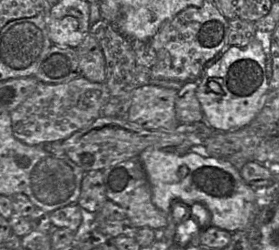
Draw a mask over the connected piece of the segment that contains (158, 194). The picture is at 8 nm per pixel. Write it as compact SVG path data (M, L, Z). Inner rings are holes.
M157 148L145 149L138 160L146 172L153 204L167 217L171 212L174 214L174 202L183 203L183 206L175 207L175 213L180 217L191 211L193 203L201 203L210 213L210 226L234 233L251 224L256 191L244 181L239 169L227 160L204 157L194 152L178 155Z

